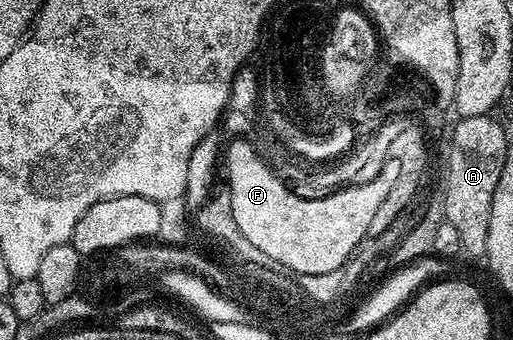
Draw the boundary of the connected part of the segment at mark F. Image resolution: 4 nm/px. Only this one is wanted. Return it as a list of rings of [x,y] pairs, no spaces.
[[[244,138],[228,145],[226,189],[234,206],[234,222],[244,228],[259,254],[284,260],[291,268],[305,268],[307,275],[326,274],[339,267],[368,234],[368,227],[398,179],[399,162],[388,159],[378,176],[362,185],[340,187],[316,200],[296,197],[268,167],[255,147]]]

